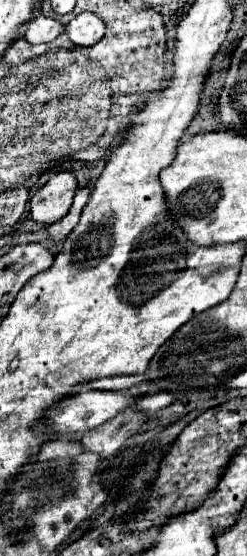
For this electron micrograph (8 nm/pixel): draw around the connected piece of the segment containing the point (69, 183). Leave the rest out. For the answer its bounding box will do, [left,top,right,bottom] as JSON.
[30,170,78,224]

